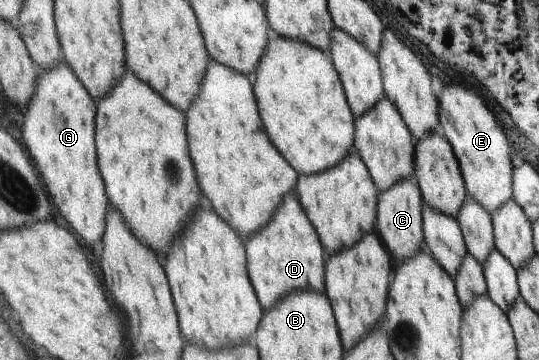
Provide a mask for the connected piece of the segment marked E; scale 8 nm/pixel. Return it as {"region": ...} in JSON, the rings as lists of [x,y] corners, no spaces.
{"region":[[[461,85],[443,86],[440,101],[441,135],[452,146],[464,177],[469,195],[487,211],[493,213],[507,205],[512,197],[511,165],[505,135],[483,101]]]}

